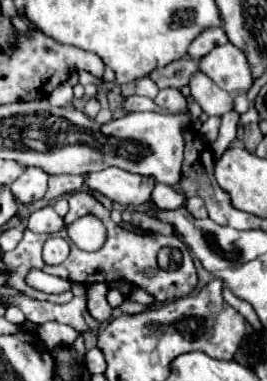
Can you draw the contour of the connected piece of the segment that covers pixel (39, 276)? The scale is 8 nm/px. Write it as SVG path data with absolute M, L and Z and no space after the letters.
M31 270L29 276L27 276L27 284L31 284L33 288L43 290L43 292L48 294L62 293L71 288L71 282L69 282L69 280L59 278L59 276L45 274L45 272L41 272L41 270Z

